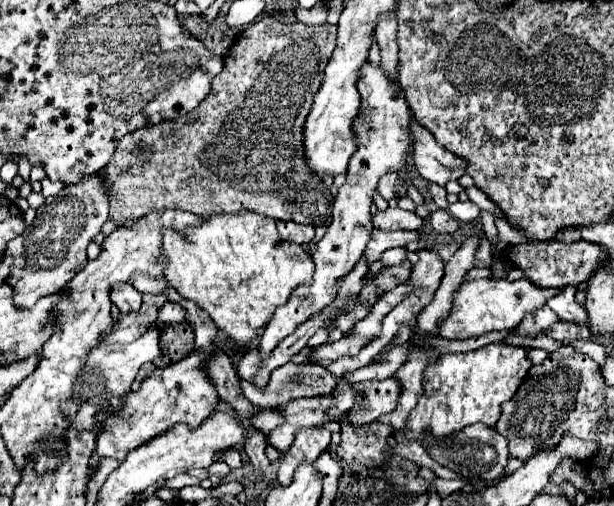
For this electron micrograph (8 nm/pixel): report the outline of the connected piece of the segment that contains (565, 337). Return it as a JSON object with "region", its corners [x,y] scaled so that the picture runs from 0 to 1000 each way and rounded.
{"region":[[[909,634],[902,638],[889,662],[896,670],[909,670],[915,678],[932,678],[932,674],[945,674],[945,670],[958,670],[958,646],[954,642],[938,642],[938,638],[925,638],[925,634]]]}

